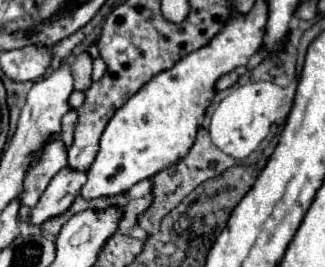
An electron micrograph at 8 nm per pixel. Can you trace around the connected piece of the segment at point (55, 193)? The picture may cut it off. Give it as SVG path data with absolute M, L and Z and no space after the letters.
M69 167L61 169L61 173L57 173L57 177L53 177L49 187L41 195L39 203L33 207L31 223L41 225L45 219L67 211L71 207L73 199L79 195L79 189L83 187L85 181L87 181L87 171L69 169Z

